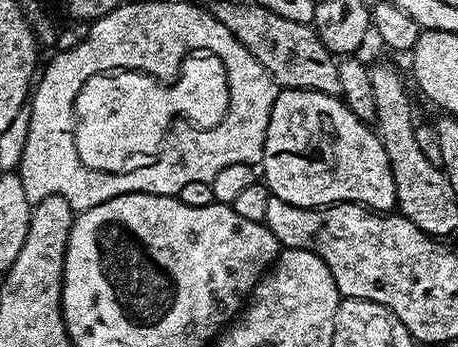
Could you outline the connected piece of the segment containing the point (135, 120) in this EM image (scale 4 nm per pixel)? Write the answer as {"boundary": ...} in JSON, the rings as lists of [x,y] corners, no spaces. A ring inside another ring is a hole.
{"boundary":[[[190,54],[185,57],[183,63],[181,63],[181,71],[177,73],[175,79],[172,82],[162,82],[156,76],[148,76],[145,72],[100,72],[95,74],[91,78],[87,78],[87,82],[83,86],[83,90],[79,90],[79,94],[75,98],[73,103],[73,119],[75,121],[73,126],[73,141],[75,142],[75,150],[79,154],[79,158],[89,168],[94,168],[100,172],[120,172],[126,165],[124,164],[131,156],[141,156],[137,158],[147,158],[153,153],[156,153],[158,149],[162,147],[165,140],[166,132],[170,131],[171,125],[178,118],[184,118],[188,123],[195,124],[199,128],[213,128],[216,124],[224,118],[229,109],[229,83],[227,82],[227,70],[223,66],[223,62],[218,56],[212,54]]]}

